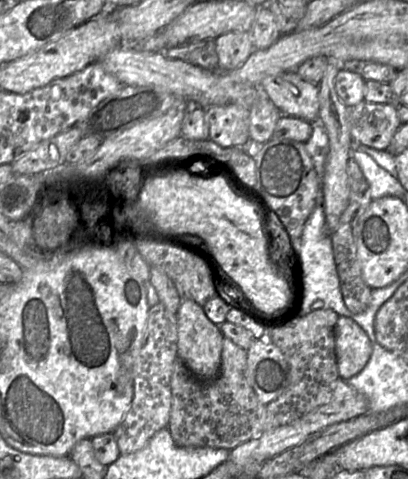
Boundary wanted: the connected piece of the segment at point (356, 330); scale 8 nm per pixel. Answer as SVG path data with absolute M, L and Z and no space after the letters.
M346 316L338 318L335 340L339 377L347 381L364 369L371 357L372 345L361 326Z

